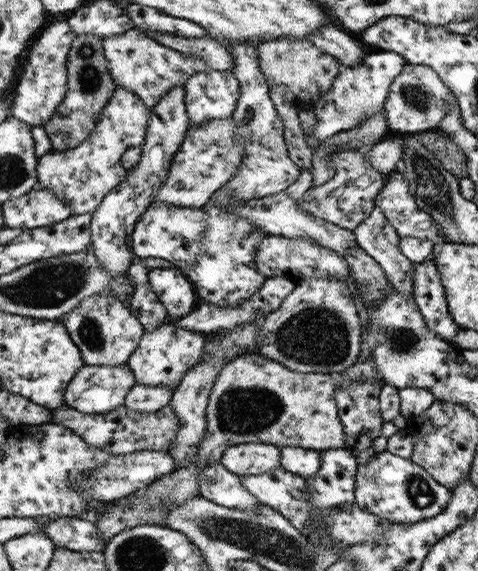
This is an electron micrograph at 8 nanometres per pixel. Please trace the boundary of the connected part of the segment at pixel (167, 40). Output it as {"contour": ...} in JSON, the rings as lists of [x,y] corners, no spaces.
{"contour":[[[146,30],[145,34],[147,37],[153,37],[161,45],[178,50],[178,52],[190,54],[190,56],[200,56],[210,69],[233,72],[233,65],[235,65],[233,57],[212,38],[185,39],[167,32],[152,32],[151,30]]]}

